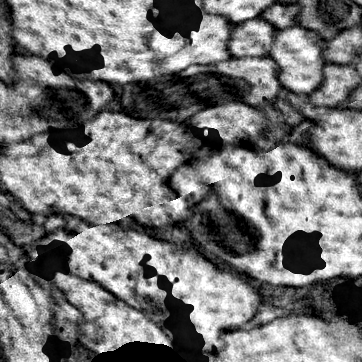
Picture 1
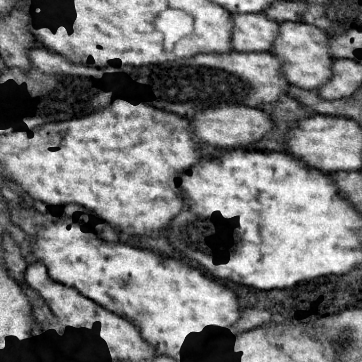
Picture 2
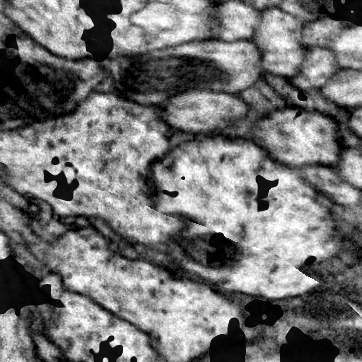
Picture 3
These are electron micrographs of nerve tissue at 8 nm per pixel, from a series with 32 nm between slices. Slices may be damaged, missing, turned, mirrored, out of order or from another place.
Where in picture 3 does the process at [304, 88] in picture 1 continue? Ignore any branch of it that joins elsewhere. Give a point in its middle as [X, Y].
[280, 37]

